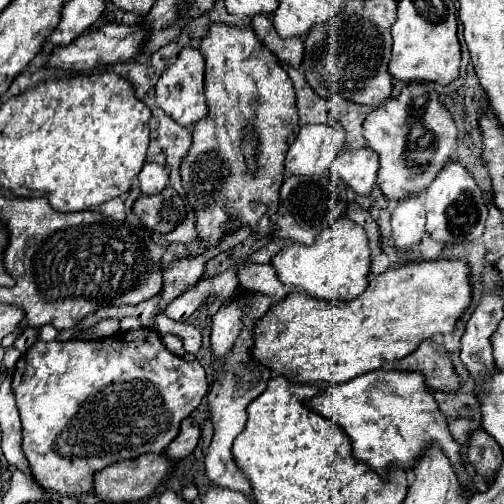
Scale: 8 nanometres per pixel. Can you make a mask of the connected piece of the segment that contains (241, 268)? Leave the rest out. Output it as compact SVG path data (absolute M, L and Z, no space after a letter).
M238 262L236 264L238 280L244 288L268 296L284 298L294 288L288 288L286 284L280 284L274 268L270 264L256 264L256 262Z

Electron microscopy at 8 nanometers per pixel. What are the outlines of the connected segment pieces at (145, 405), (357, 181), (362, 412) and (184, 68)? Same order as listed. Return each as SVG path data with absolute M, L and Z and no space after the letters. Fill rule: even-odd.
M128 330L116 332L110 338L100 340L66 340L66 342L36 342L18 362L12 380L12 390L22 420L22 450L32 468L36 482L42 488L58 490L60 494L86 494L92 492L94 472L150 452L164 452L164 448L176 438L180 422L192 414L208 390L206 372L200 362L184 360L178 356L178 362L172 362L172 354L166 350L162 336L154 330ZM138 372L144 372L144 388L136 390L132 378L140 378ZM116 386L128 390L130 398L122 398L124 392L114 392ZM134 418L150 418L152 426L146 424L136 428Z
M372 148L342 150L336 156L332 170L356 194L370 194L376 184L376 174L378 174L378 154Z
M374 370L344 384L330 386L324 396L316 396L312 400L312 408L332 422L340 422L338 426L344 428L352 440L354 456L360 462L370 464L380 476L388 478L392 466L410 472L424 450L436 444L442 448L444 456L448 456L458 482L464 488L464 494L478 492L474 474L470 474L464 464L462 446L452 438L446 426L446 418L438 410L436 400L430 396L420 372Z
M182 48L178 58L164 70L156 84L156 106L182 126L196 124L208 114L204 98L204 58L196 48Z

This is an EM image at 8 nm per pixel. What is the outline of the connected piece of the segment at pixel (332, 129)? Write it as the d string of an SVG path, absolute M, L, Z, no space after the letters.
M342 124L302 126L286 154L286 170L298 176L320 176L342 150L344 134Z

